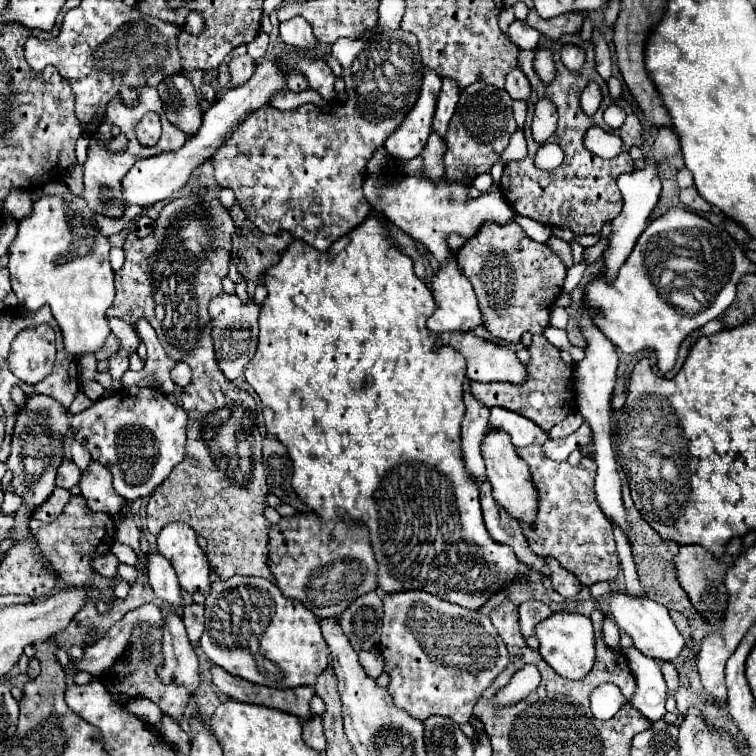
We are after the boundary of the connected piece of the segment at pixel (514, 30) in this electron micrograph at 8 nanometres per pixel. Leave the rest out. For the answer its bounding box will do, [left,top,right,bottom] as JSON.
[507,20,541,50]

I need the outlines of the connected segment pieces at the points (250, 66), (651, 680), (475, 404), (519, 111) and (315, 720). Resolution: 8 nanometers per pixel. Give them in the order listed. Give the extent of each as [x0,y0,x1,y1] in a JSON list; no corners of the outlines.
[[229,54,255,86],[623,646,667,722],[461,384,489,484],[513,100,527,130],[303,714,325,752]]

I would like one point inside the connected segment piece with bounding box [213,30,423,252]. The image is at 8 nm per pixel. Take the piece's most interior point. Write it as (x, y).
(301, 170)

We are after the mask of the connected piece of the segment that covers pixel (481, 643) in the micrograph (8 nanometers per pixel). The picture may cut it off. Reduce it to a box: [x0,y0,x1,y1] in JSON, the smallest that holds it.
[379,590,509,724]

